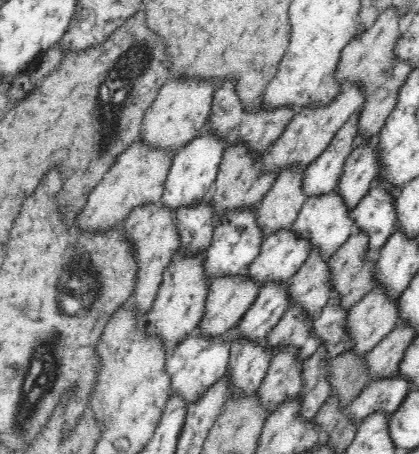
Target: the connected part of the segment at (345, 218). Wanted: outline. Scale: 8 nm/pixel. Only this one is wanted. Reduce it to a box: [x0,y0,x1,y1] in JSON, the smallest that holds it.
[294,187,356,259]

